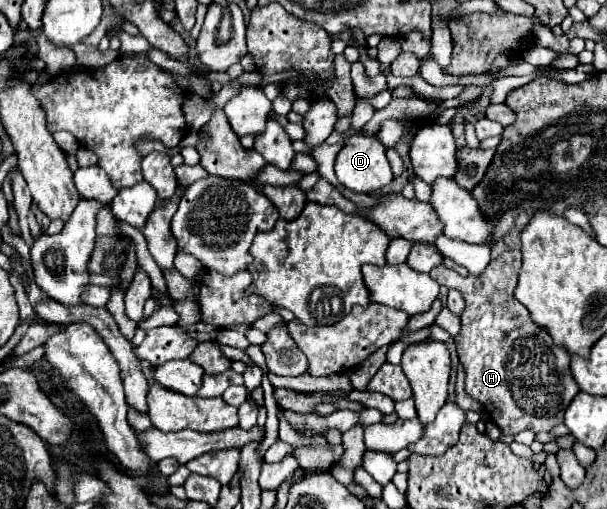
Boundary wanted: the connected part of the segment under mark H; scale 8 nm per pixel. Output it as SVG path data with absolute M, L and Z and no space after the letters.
M510 250L492 260L480 276L460 276L442 264L430 276L438 284L460 290L466 302L460 314L462 328L454 338L466 372L466 394L484 406L490 420L504 434L518 434L522 430L538 434L564 422L564 412L580 388L570 372L570 354L556 346L548 332L536 326L528 310L514 298L520 266L522 254Z

